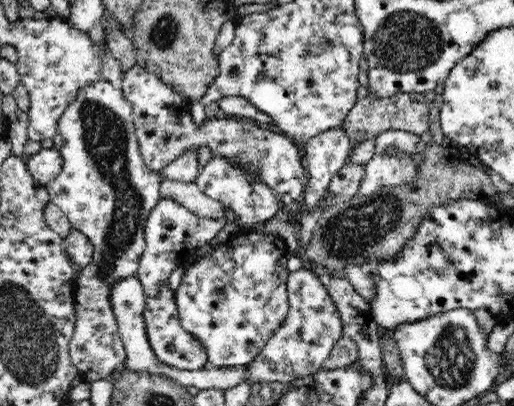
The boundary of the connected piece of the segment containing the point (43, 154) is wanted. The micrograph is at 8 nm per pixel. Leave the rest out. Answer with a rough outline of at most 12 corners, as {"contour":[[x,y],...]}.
{"contour":[[54,147],[41,148],[26,159],[27,169],[48,185],[62,170]]}

